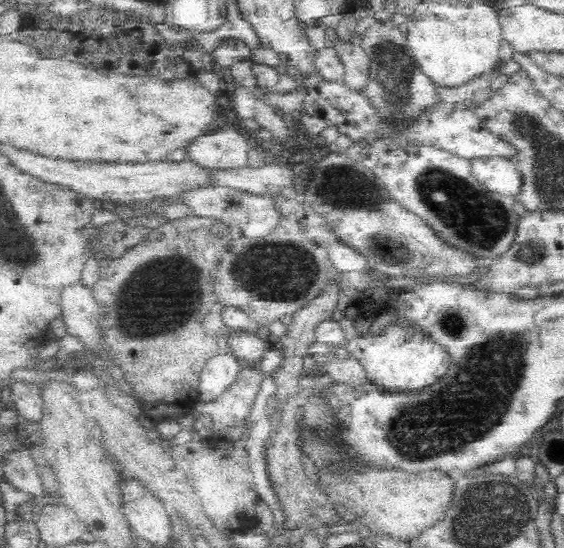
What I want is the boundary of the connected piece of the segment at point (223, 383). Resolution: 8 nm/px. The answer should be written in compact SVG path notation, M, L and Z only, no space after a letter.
M228 351L212 357L200 375L201 401L211 401L219 397L228 387L235 383L238 375L245 368L244 362Z

